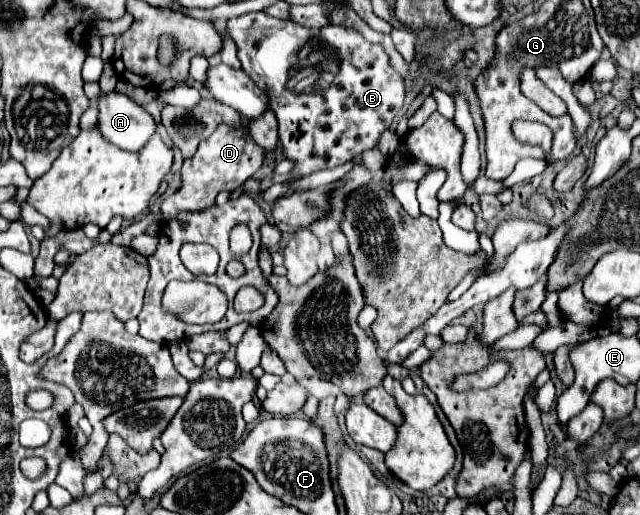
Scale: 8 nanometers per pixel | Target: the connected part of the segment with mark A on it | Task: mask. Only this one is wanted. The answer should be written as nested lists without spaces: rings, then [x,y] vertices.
[[[120,92],[100,94],[96,98],[98,130],[114,146],[136,152],[156,132],[154,118],[132,98]]]

